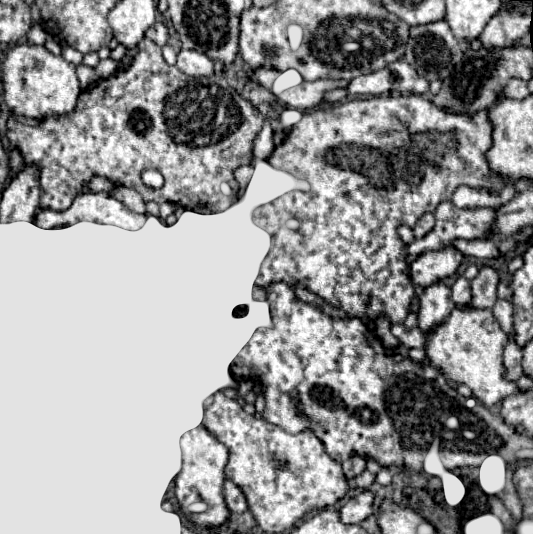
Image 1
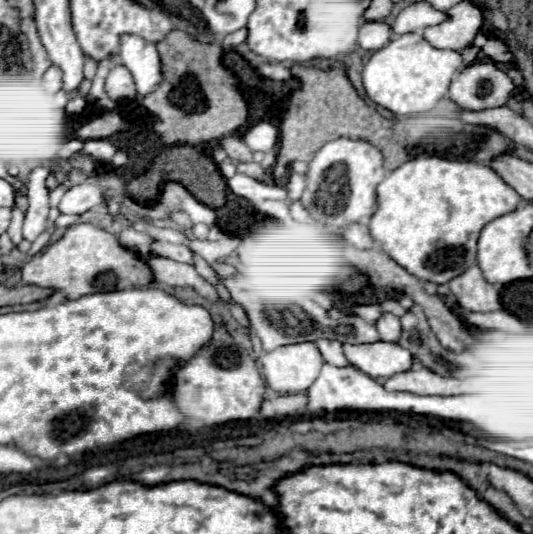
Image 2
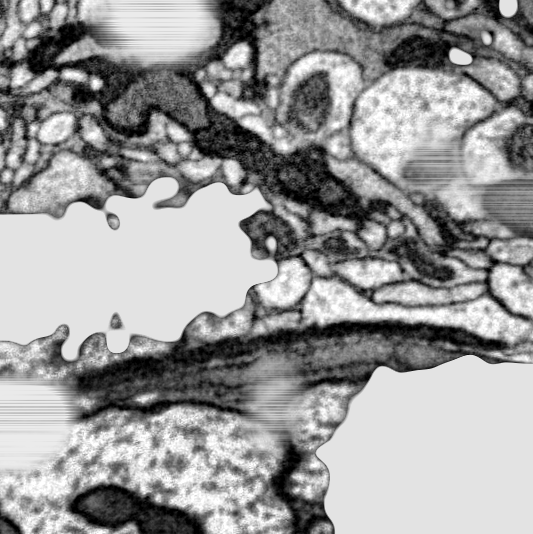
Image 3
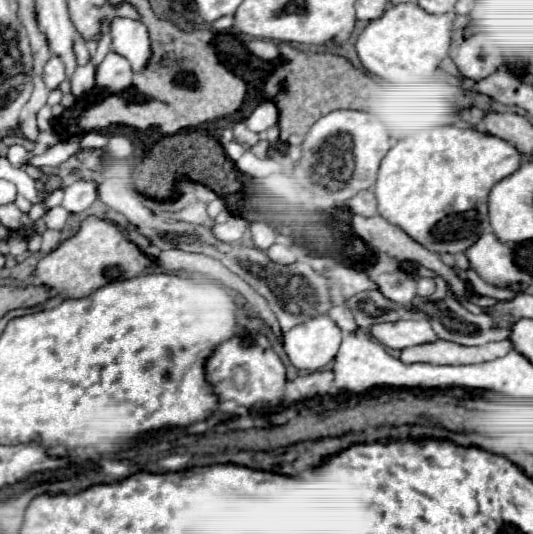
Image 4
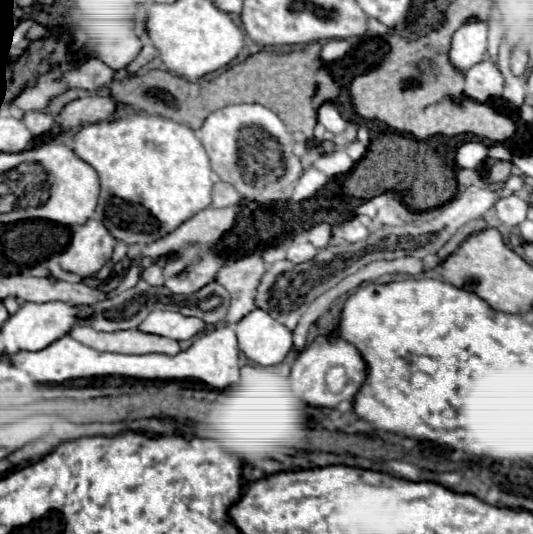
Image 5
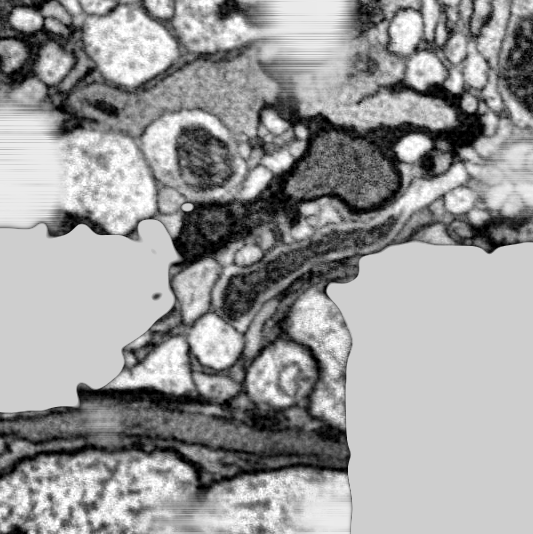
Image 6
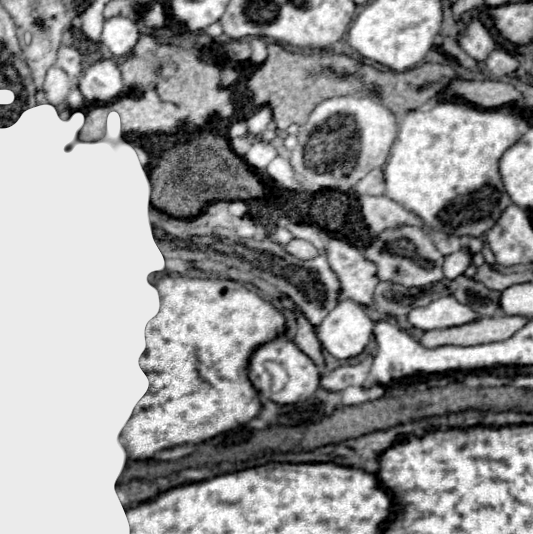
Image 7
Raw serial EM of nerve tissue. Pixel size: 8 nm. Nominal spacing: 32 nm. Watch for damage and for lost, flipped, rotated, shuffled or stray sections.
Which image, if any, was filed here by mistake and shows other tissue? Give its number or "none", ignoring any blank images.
1

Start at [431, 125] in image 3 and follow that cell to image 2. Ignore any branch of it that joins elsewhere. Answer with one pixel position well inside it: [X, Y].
[428, 218]

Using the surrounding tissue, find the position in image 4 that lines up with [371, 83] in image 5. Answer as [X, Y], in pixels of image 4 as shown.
[223, 81]

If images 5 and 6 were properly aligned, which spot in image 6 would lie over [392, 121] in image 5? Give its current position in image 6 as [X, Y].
[332, 118]

